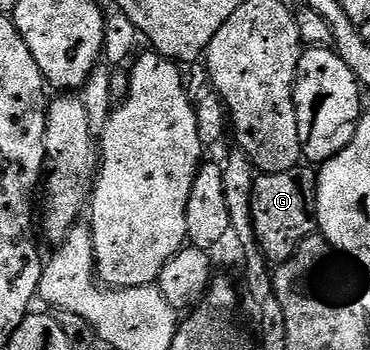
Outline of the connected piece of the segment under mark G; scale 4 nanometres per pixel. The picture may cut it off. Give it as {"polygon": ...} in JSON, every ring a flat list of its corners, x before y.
{"polygon":[[289,169,283,173,262,173,255,176,251,193,251,219,255,227,255,237,263,255,270,263,287,261,298,252,303,241,312,233,312,189,298,171]]}

